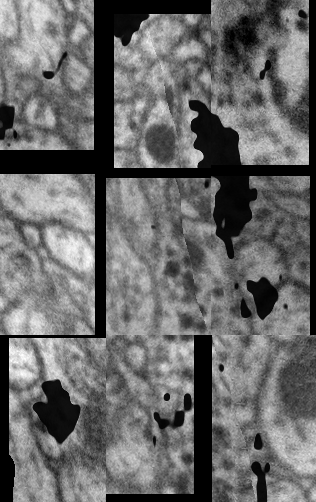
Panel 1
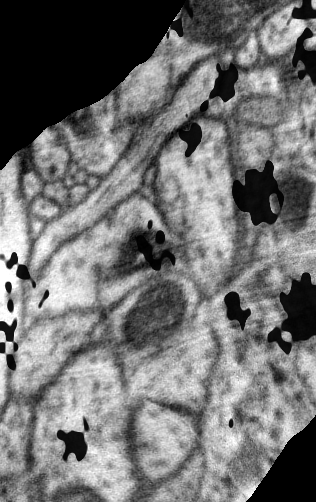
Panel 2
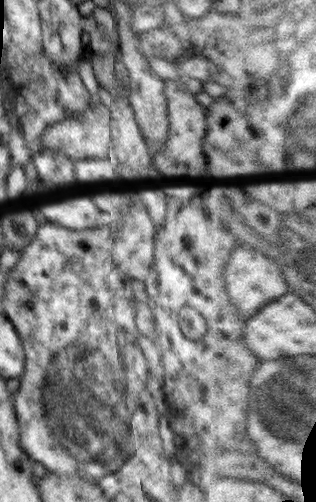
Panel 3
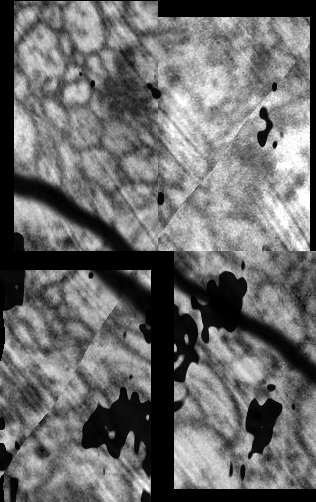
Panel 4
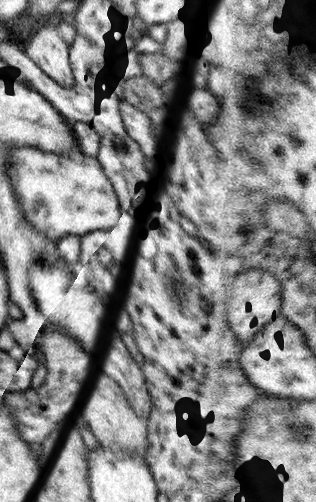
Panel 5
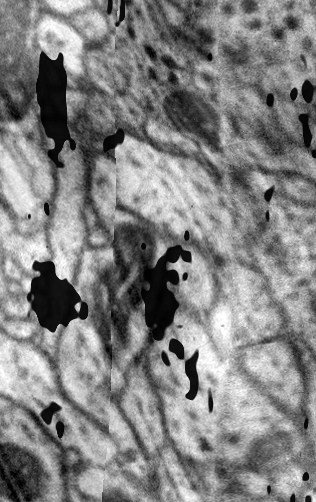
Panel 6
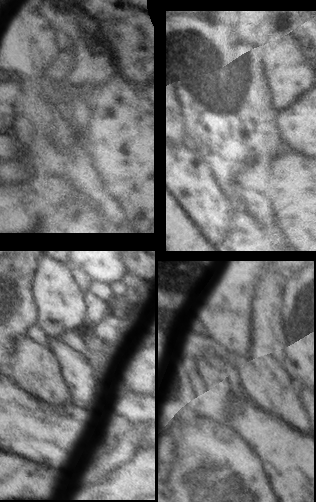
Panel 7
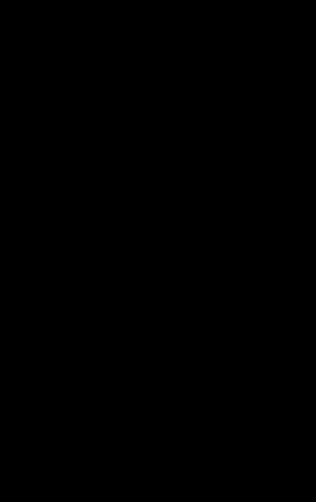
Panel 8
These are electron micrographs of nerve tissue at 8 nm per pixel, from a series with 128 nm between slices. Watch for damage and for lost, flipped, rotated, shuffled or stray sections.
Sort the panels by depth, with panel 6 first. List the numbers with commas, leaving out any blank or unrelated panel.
6, 2, 7, 4, 5, 1, 3

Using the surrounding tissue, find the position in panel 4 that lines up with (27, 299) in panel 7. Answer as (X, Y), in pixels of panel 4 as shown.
(19, 69)

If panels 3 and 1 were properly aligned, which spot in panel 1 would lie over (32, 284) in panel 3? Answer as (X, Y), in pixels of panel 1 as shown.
(33, 304)

